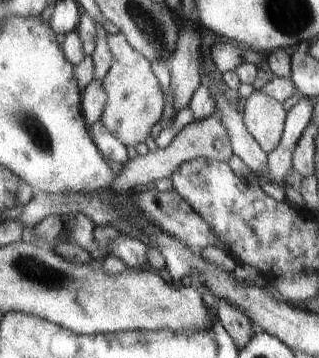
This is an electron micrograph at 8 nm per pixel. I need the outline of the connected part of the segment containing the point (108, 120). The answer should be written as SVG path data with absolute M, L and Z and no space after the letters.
M122 33L106 34L112 59L110 68L102 80L102 85L108 95L108 102L104 107L102 122L117 139L126 147L135 147L138 143L145 143L150 139L152 127L162 123L165 117L166 93L154 73L152 65L144 55L140 55Z

